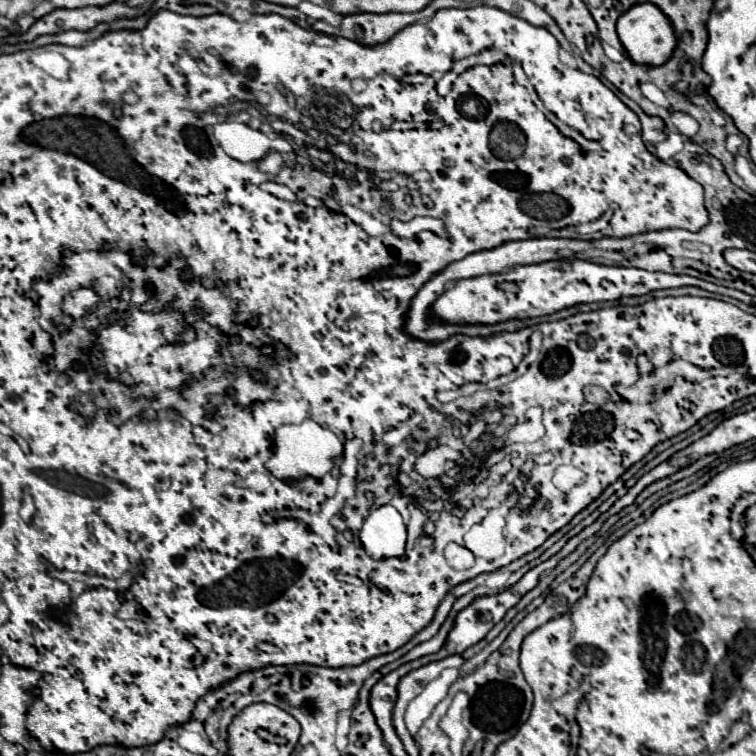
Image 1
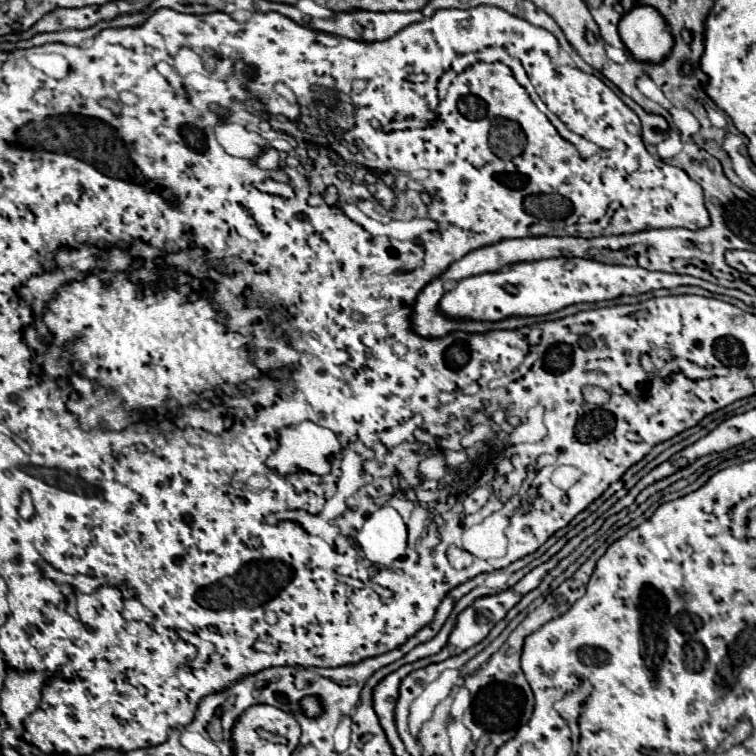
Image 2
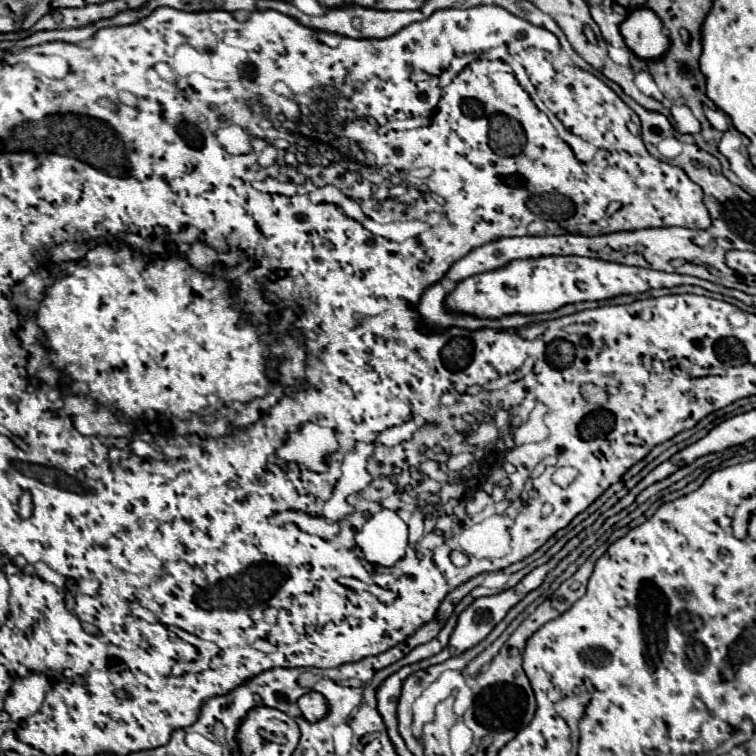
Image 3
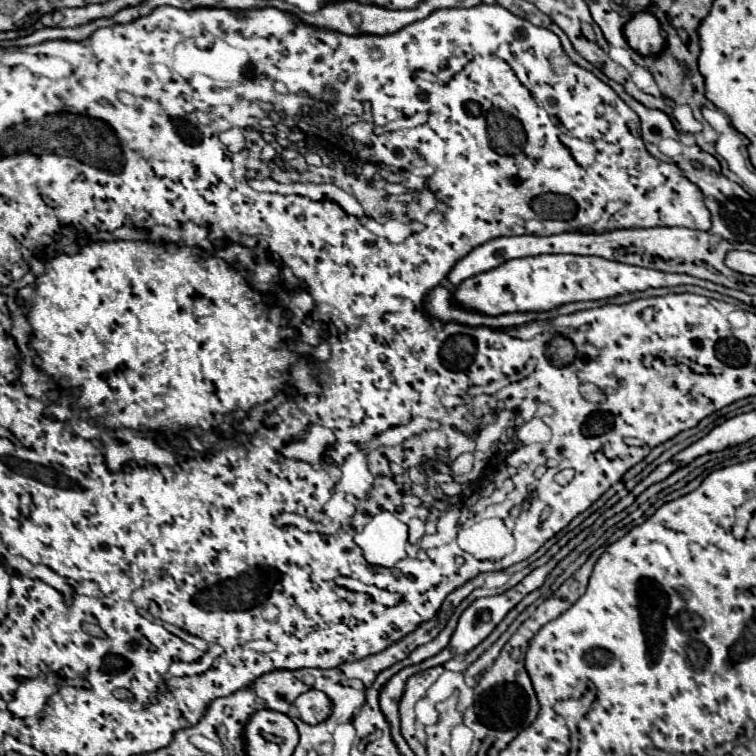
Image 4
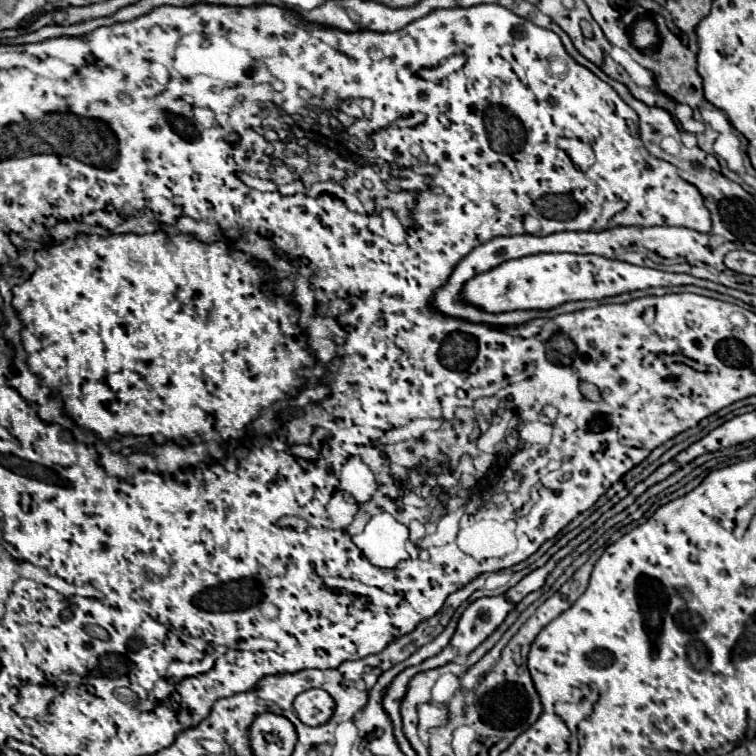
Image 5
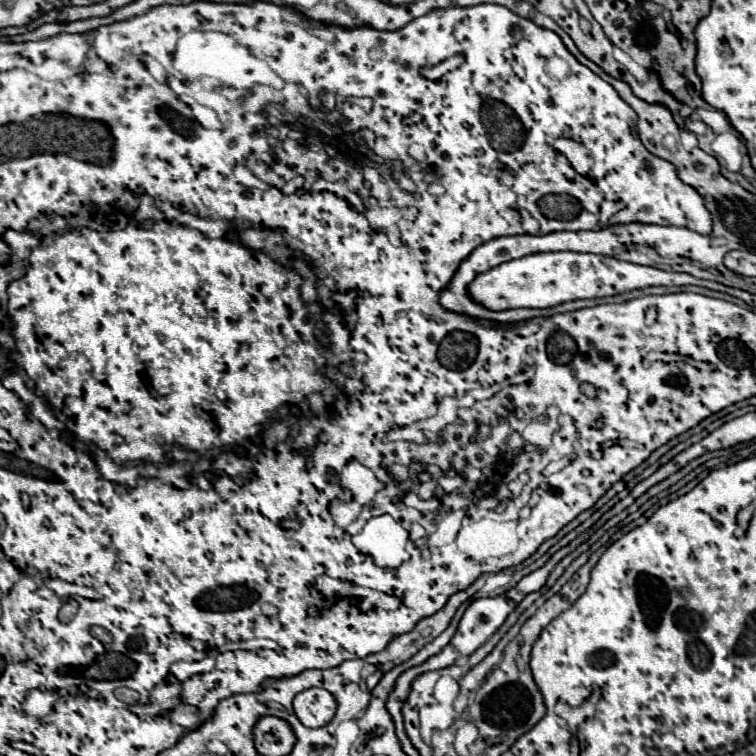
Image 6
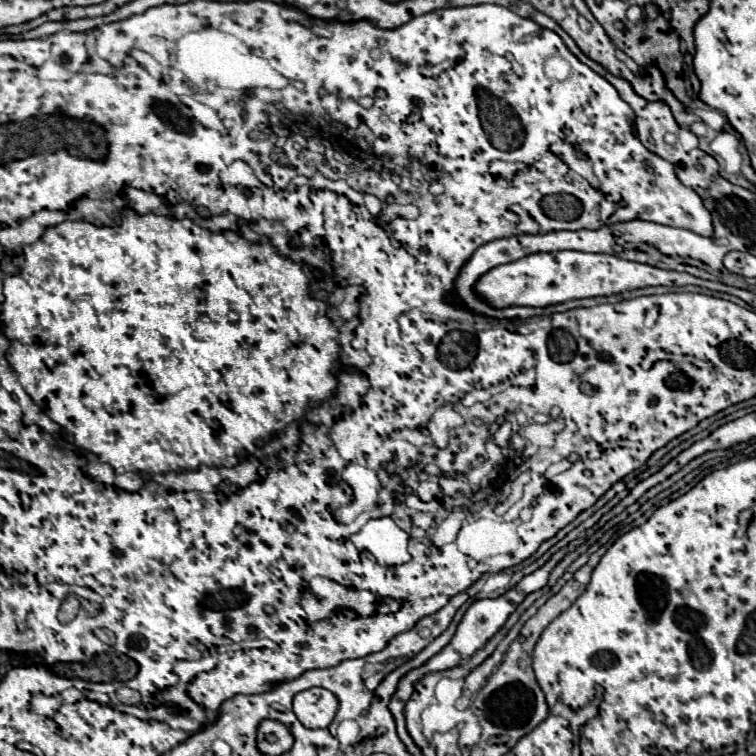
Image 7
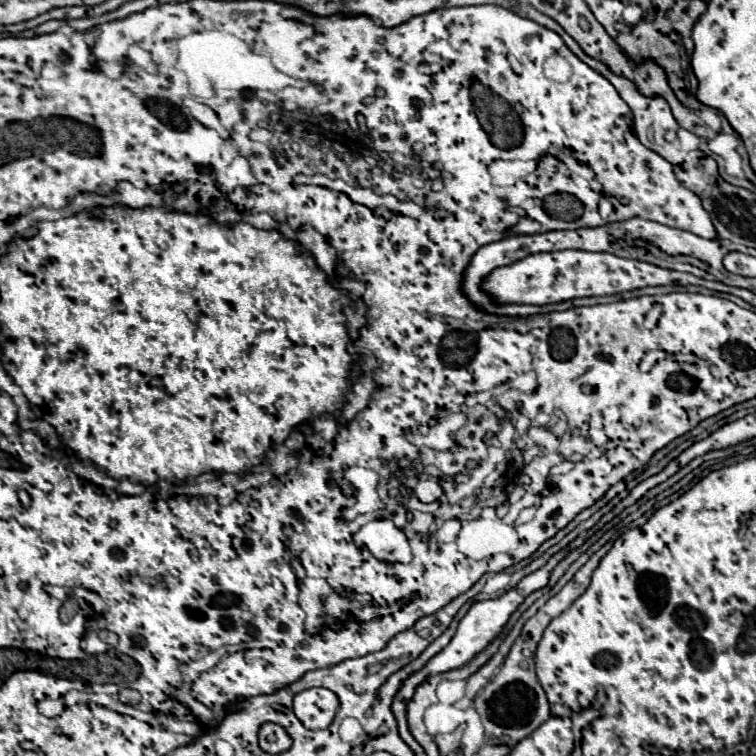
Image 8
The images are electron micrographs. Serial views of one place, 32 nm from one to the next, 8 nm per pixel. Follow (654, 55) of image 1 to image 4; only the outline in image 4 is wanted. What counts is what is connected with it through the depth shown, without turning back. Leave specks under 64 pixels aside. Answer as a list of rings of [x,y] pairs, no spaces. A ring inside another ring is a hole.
[[[652,12],[636,14],[630,24],[626,26],[626,38],[628,44],[640,52],[640,54],[658,54],[664,44],[664,36],[660,30],[660,24]]]

